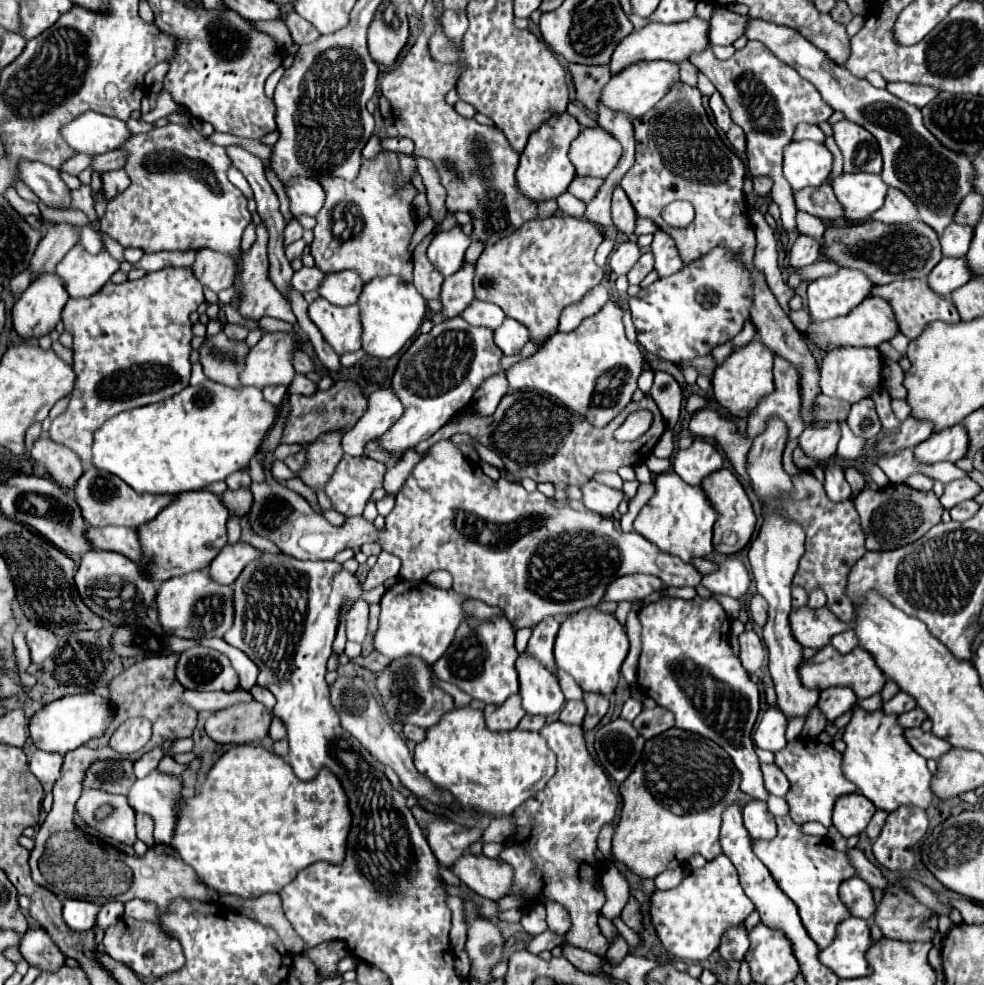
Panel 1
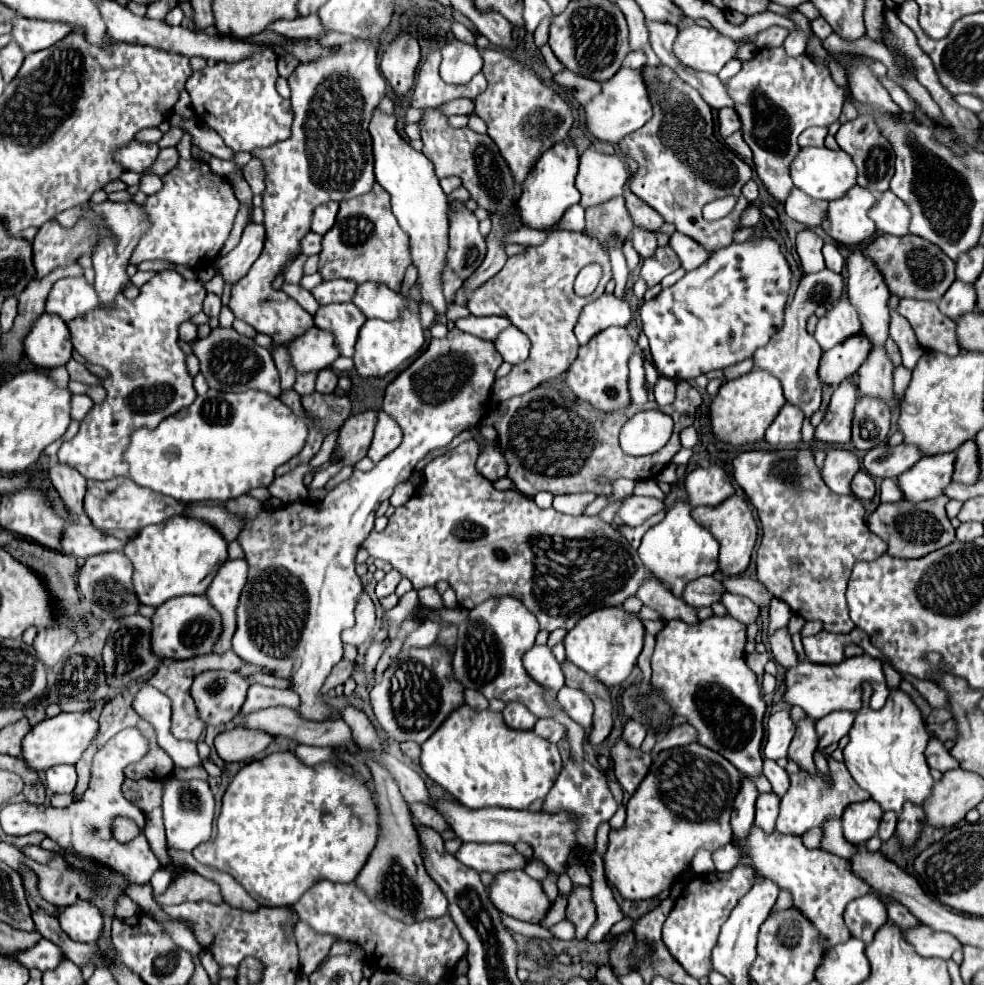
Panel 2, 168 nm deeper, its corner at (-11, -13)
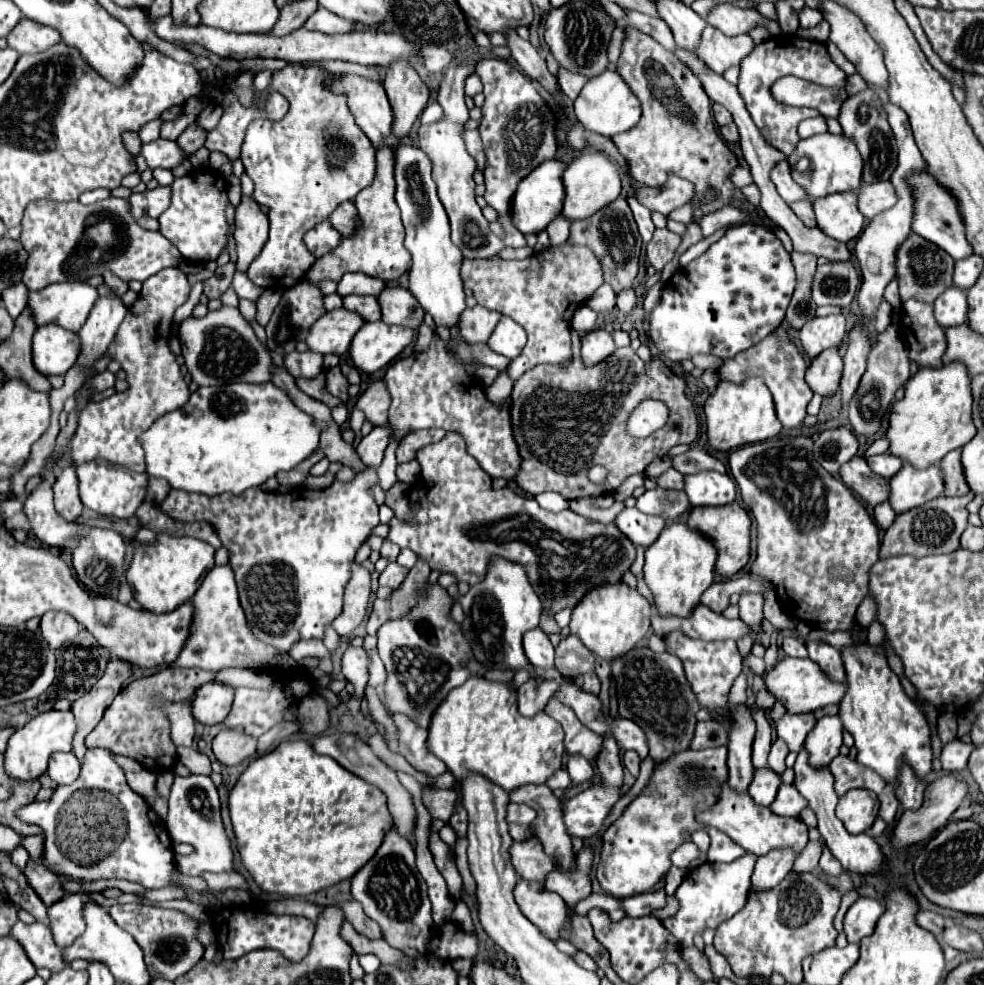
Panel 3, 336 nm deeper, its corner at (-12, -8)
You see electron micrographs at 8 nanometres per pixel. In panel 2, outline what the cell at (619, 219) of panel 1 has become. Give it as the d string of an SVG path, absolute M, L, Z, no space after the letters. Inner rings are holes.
M633 192L625 194L625 206L635 226L645 228L649 232L655 232L659 226L663 226L663 218L653 208L643 204L643 200L639 200Z

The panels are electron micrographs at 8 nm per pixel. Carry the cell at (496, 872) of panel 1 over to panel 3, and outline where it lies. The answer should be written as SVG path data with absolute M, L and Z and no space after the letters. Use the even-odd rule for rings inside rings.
M518 879L514 887L514 899L528 921L532 921L540 931L558 941L562 929L566 927L566 903L558 893L552 893L540 881Z

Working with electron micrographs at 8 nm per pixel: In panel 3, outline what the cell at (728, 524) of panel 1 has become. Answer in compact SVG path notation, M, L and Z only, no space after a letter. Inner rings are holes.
M722 505L722 507L694 507L688 517L688 527L698 531L700 535L704 533L708 539L712 539L718 559L716 559L716 573L722 577L734 577L750 559L750 517L748 513L738 505Z

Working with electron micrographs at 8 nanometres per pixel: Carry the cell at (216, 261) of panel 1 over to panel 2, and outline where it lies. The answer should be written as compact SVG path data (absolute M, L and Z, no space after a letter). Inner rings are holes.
M247 224L241 242L237 248L233 248L229 254L221 254L215 260L217 274L225 280L225 284L237 284L245 272L249 272L251 264L259 258L263 250L263 240L265 240L265 228L261 224Z

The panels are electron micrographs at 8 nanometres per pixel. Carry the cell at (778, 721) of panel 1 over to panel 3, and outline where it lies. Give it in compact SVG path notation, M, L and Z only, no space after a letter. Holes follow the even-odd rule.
M786 713L778 723L776 723L776 733L780 739L784 739L790 747L790 751L798 753L804 745L804 739L808 735L808 731L816 725L816 717L814 713Z

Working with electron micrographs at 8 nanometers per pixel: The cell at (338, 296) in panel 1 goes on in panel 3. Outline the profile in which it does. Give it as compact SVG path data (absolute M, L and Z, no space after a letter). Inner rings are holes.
M386 287L378 299L382 307L382 321L388 325L402 325L416 331L424 321L424 309L408 289Z

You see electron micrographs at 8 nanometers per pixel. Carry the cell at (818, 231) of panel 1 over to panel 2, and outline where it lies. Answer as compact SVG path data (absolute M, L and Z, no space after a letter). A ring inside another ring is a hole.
M825 244L823 246L823 256L825 256L825 264L829 270L841 274L843 272L843 266L845 266L845 258L839 254L837 246L835 244Z

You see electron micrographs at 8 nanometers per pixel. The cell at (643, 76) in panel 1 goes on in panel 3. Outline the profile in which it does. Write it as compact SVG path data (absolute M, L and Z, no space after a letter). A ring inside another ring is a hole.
M604 71L602 75L592 77L584 85L578 99L574 101L574 113L586 131L614 137L622 131L628 131L630 127L634 127L638 123L642 111L640 111L640 101L630 91L630 87L624 83L624 79L616 71Z

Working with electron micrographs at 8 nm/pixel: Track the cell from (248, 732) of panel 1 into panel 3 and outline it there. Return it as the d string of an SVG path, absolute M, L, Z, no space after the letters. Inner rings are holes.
M224 729L214 737L212 751L222 765L238 765L256 753L256 739L242 731Z

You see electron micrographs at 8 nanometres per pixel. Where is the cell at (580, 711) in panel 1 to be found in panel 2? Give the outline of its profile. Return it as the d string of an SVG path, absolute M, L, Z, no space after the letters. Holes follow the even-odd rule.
M563 686L559 690L559 704L563 706L563 710L583 728L587 730L591 726L591 720L593 720L593 702L581 692L581 690L575 690L575 688L567 688Z

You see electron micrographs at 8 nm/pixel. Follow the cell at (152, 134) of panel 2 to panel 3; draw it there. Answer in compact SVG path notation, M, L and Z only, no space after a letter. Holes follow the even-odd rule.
M126 131L126 133L122 133L122 141L124 141L124 147L126 147L126 151L132 155L132 157L136 157L138 153L140 153L140 137L138 137L138 133L134 133L134 131Z

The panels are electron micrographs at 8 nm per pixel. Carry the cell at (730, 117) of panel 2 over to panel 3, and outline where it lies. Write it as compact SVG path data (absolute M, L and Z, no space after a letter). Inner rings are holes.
M714 103L714 105L712 105L712 113L714 113L714 121L716 121L718 125L728 125L728 123L732 123L732 115L730 115L722 105Z

